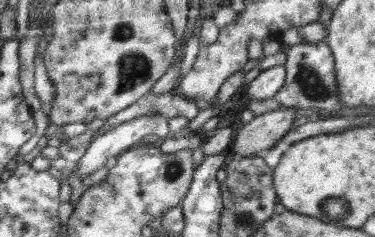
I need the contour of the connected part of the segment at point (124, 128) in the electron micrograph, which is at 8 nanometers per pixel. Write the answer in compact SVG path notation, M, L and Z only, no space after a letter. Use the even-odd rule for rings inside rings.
M143 115L134 118L103 133L91 142L85 154L77 160L73 172L79 178L89 177L105 165L109 157L119 156L126 150L142 144L145 136L152 134L159 136L160 140L165 140L169 133L168 120L165 117Z

